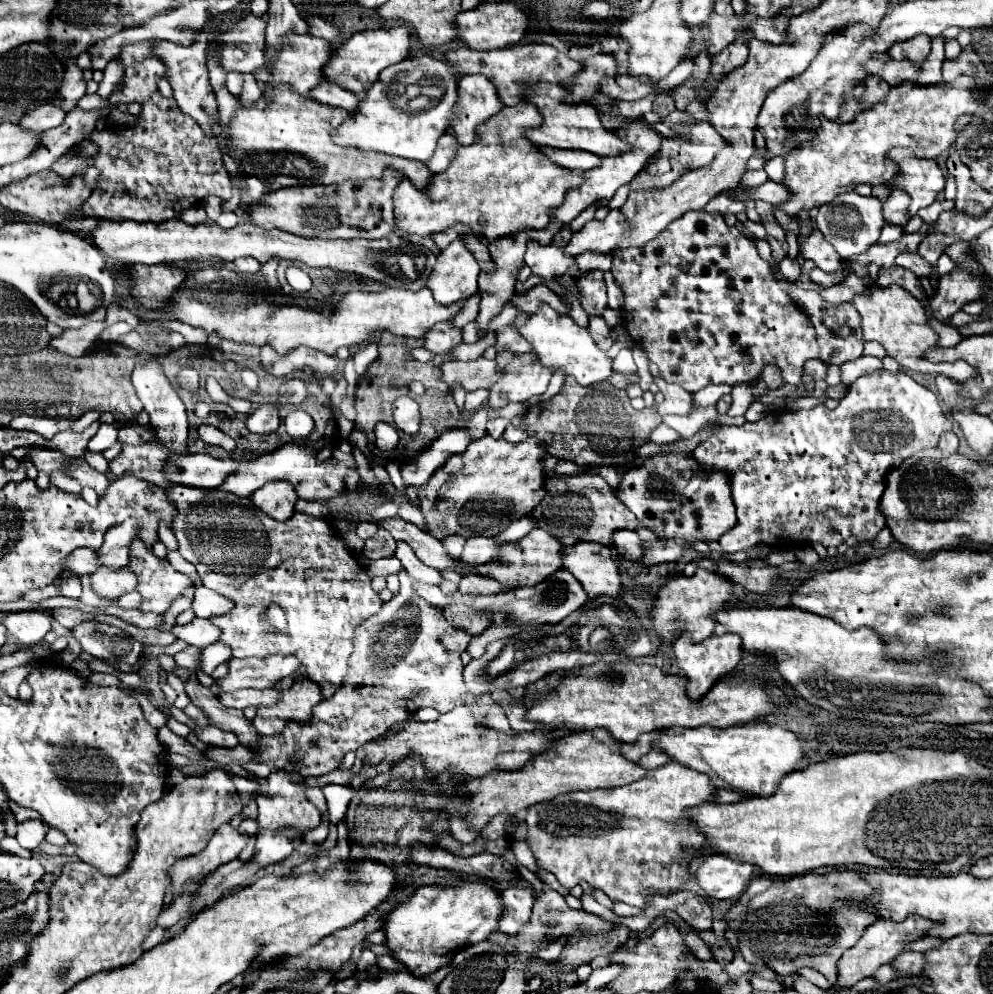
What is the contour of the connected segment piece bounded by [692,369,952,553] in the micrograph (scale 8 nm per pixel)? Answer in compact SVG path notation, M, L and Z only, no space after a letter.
M882 369L862 375L848 391L852 391L852 405L844 405L844 397L832 411L818 405L810 411L768 413L760 421L744 423L742 427L722 425L716 435L692 451L696 461L704 461L706 467L726 469L732 475L738 523L718 541L724 553L750 549L758 543L778 547L790 543L822 543L824 547L838 547L848 537L872 541L884 529L886 521L878 509L878 501L884 491L886 473L902 465L912 455L910 449L936 447L940 435L952 429L952 421L944 415L936 395L902 371L888 373Z

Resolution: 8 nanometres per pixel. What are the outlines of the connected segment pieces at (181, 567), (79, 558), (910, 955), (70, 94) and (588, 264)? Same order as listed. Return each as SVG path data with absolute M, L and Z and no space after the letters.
M178 550L169 551L167 560L177 571L187 575L194 584L201 584L201 580L195 566L186 561L182 555L180 555Z
M76 549L62 563L62 571L74 571L78 575L86 575L96 569L96 551L92 549Z
M904 951L904 953L900 953L896 959L892 959L890 965L894 967L894 971L896 971L900 977L920 975L920 971L922 971L922 967L924 967L924 953Z
M68 59L66 61L66 79L62 81L62 87L60 87L60 97L62 97L62 105L60 109L62 111L72 111L76 107L76 103L84 97L86 93L86 83L82 79L82 69L76 67L76 59Z
M608 253L604 255L578 255L576 257L576 263L578 263L578 273L574 279L590 273L590 271L608 271L612 267L612 257Z

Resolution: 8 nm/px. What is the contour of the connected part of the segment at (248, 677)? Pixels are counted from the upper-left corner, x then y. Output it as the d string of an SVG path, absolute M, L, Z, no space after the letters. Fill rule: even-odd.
M270 655L266 659L256 659L256 657L232 659L228 667L230 667L228 675L218 681L218 687L222 691L238 691L244 689L244 685L250 687L258 685L254 689L268 689L268 687L276 687L280 679L296 671L300 667L300 661L296 657Z

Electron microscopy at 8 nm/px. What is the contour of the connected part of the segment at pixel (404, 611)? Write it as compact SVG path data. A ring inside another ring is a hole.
M406 571L398 577L402 583L400 595L384 603L378 615L372 615L366 623L356 627L354 651L348 659L348 673L340 691L336 691L332 699L320 701L308 721L316 733L298 733L298 723L290 721L279 735L260 737L254 747L240 745L234 733L224 733L222 747L210 747L204 755L220 767L260 761L284 771L296 771L302 777L318 777L334 771L348 751L356 751L364 743L382 737L388 729L408 721L422 707L448 713L456 705L468 705L476 719L486 717L490 727L508 735L514 733L504 709L492 701L492 697L476 699L468 695L464 687L460 655L468 645L468 633L450 627L436 607L420 599L412 591L412 577Z

